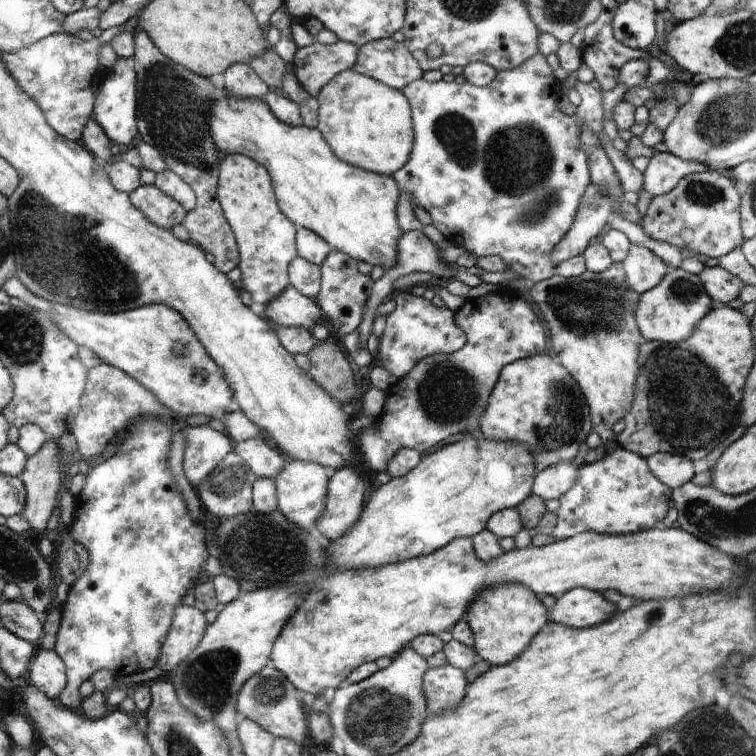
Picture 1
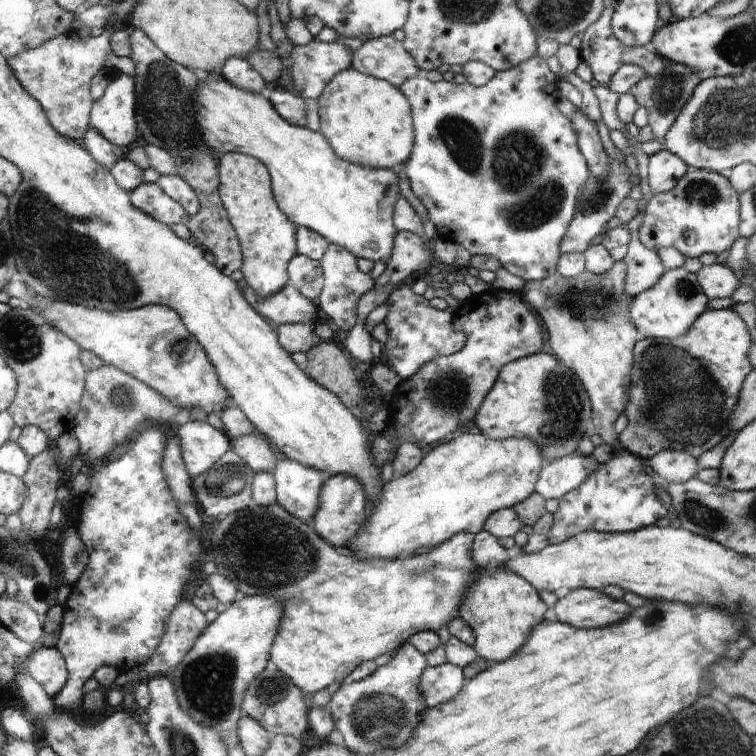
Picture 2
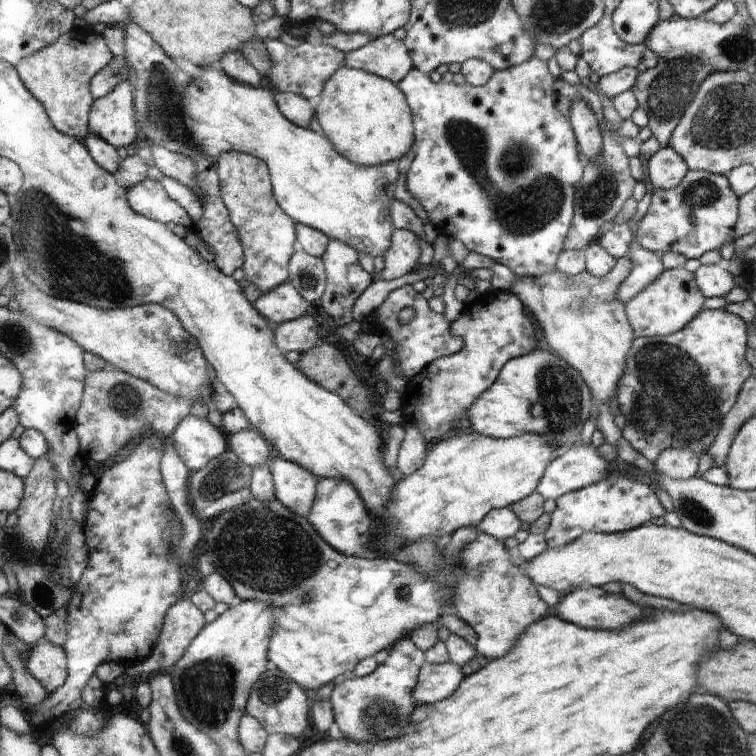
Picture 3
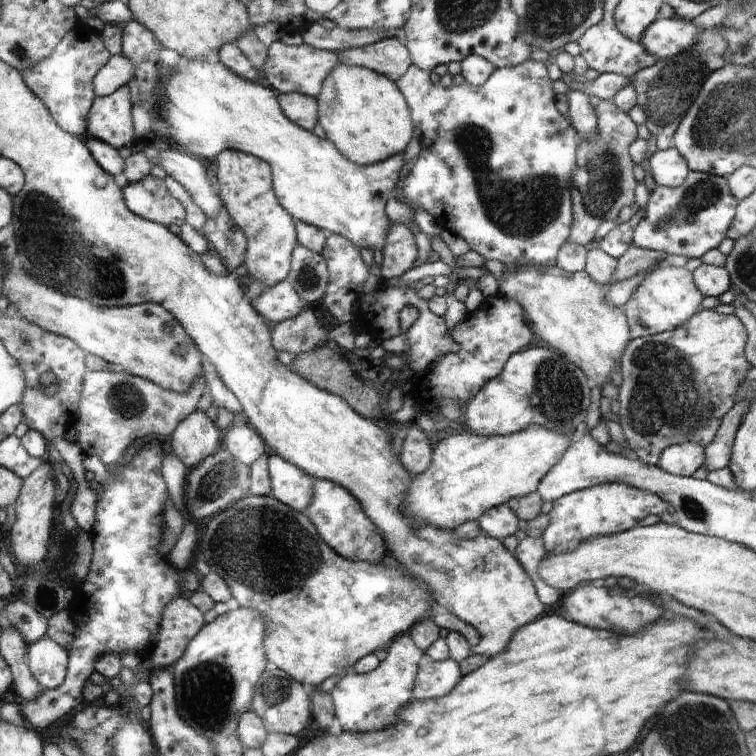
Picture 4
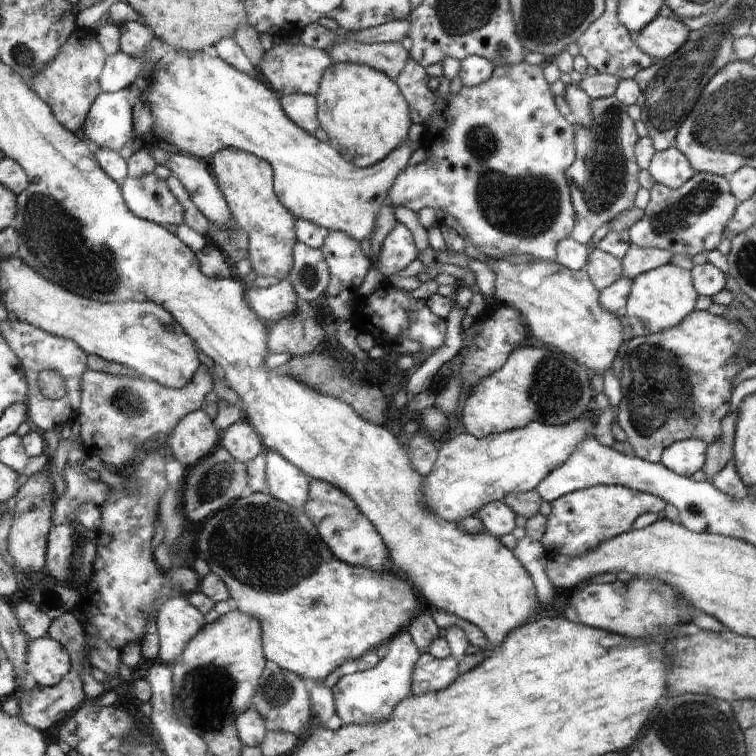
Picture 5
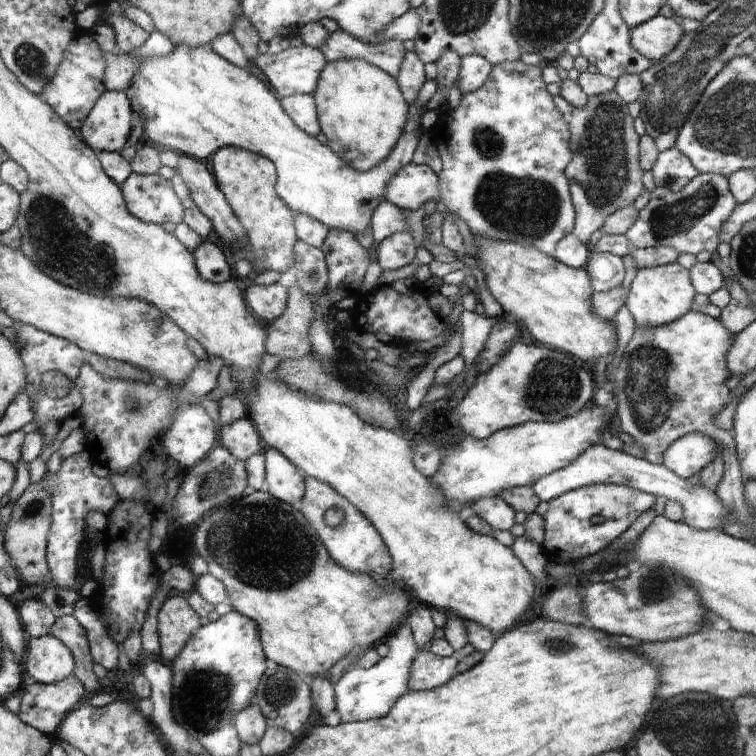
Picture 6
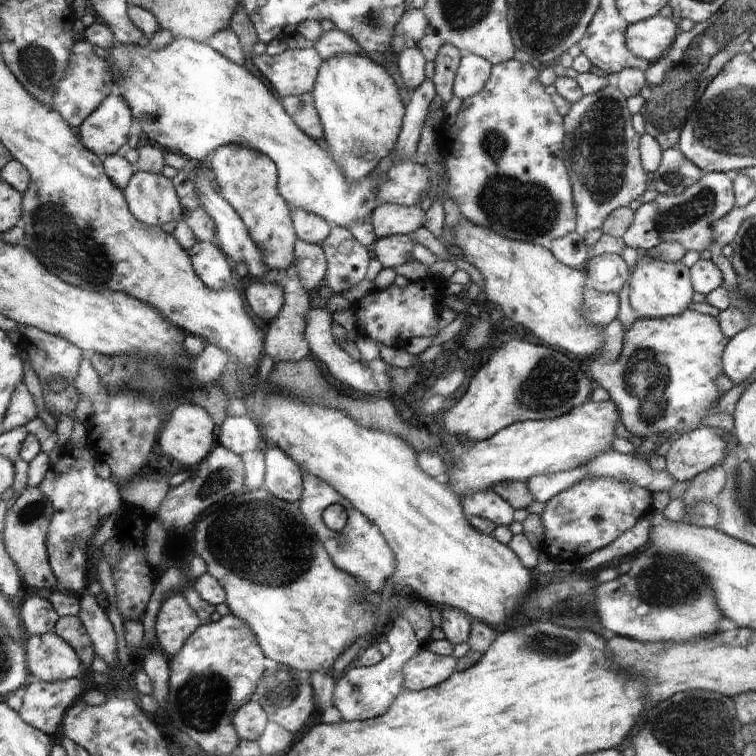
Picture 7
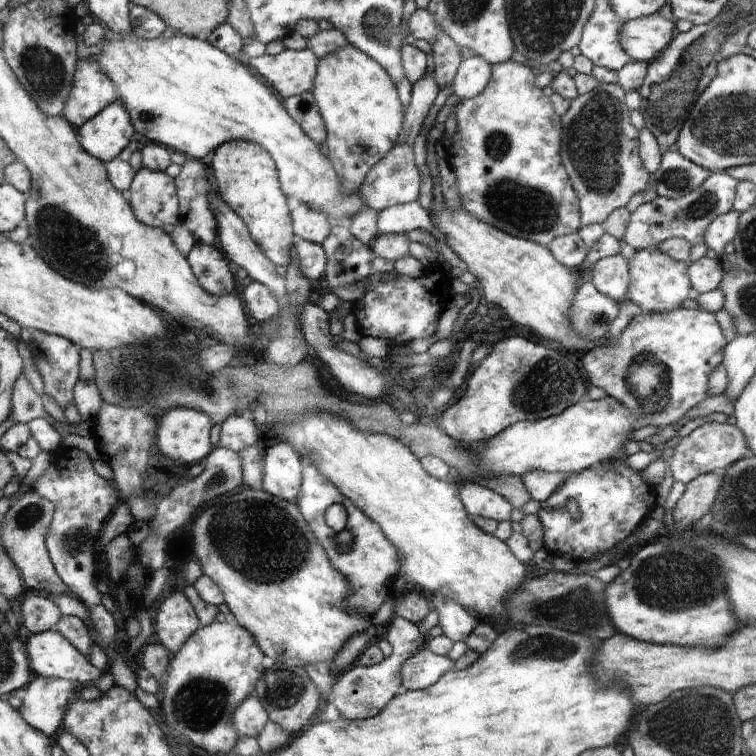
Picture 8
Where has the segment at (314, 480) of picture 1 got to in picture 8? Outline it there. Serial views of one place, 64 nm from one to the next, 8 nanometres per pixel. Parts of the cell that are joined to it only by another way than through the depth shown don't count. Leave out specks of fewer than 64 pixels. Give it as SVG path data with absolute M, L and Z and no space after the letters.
M281 442L263 453L261 490L288 502L296 502L302 492L302 460L291 445Z

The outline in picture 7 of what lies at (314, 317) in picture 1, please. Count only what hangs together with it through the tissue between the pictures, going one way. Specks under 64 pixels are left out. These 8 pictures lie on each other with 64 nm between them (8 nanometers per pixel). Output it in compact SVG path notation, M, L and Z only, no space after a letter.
M252 282L244 290L244 297L253 314L264 324L276 319L285 304L284 290L276 282L271 284Z

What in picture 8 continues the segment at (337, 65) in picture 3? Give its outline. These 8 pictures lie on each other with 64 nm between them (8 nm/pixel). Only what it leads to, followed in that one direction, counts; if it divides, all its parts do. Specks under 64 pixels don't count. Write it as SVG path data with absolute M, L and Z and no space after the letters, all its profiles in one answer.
M311 49L287 50L277 56L260 56L248 61L255 72L280 96L287 99L314 90L320 58Z

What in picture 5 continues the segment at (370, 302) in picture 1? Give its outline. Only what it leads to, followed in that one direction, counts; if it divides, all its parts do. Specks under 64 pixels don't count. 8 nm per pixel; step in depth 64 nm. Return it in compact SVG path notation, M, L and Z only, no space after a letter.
M398 222L383 241L379 258L375 260L376 268L384 275L385 281L388 281L388 276L397 275L416 256L418 250L414 246L410 230Z

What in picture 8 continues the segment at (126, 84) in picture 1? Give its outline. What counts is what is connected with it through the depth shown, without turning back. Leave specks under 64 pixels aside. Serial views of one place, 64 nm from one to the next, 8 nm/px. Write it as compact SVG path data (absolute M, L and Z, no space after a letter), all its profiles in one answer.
M120 100L113 101L78 128L80 143L88 155L94 155L103 162L112 161L130 142L134 132L130 120L130 112Z

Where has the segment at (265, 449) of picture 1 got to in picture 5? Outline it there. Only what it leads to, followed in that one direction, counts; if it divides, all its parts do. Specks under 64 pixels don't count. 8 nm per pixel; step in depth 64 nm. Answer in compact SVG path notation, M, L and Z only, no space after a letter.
M246 420L232 424L222 432L224 438L221 444L236 461L247 464L259 457L264 450L254 430L250 424L246 424Z

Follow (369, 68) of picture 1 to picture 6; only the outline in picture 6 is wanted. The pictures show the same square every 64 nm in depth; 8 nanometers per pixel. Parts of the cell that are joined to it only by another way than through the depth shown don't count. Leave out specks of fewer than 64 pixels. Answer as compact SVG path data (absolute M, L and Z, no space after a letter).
M340 29L331 34L319 50L326 56L327 62L340 60L368 62L386 71L394 79L398 79L406 57L403 43L398 40L384 40L380 44L364 43Z

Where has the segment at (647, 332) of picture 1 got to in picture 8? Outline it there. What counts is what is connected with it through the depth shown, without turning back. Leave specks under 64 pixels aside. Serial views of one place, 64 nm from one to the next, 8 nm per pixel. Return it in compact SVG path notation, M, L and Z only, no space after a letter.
M657 247L650 249L639 249L632 259L628 259L629 265L629 300L637 305L644 313L668 313L683 307L683 303L689 299L692 288L690 280L690 267L684 265L679 260L674 260L670 256L658 251Z

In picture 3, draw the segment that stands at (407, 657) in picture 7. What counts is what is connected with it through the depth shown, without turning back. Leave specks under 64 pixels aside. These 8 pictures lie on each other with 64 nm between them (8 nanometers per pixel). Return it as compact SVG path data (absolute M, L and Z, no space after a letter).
M410 636L395 642L389 650L384 663L378 665L374 672L362 677L349 675L342 684L335 685L331 692L334 718L343 738L350 742L382 742L396 740L404 734L411 722L411 714L418 703L414 690L419 682L426 652L412 642Z

